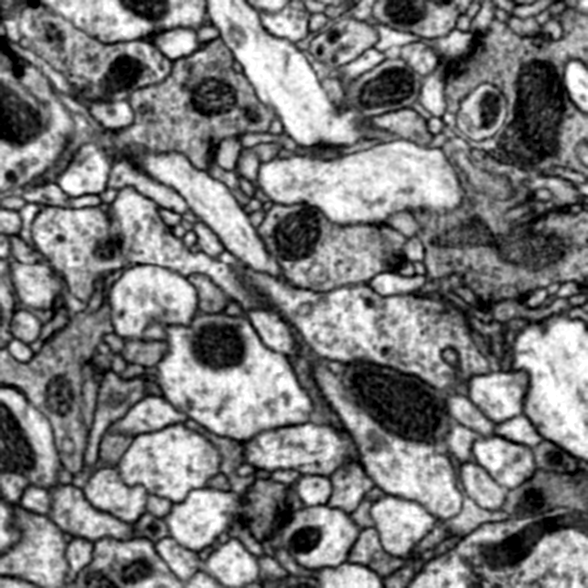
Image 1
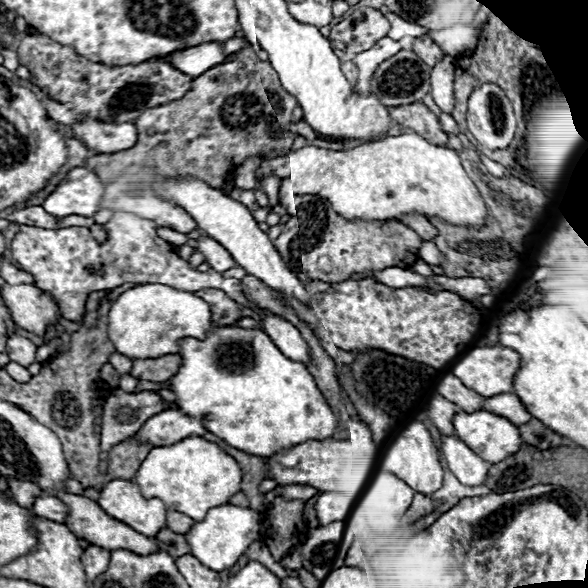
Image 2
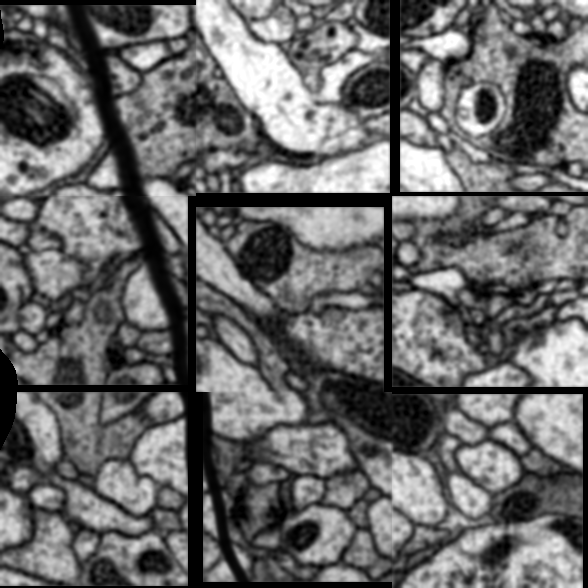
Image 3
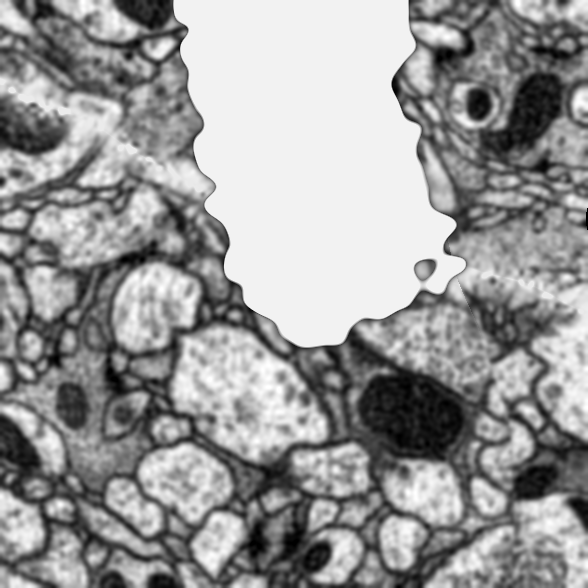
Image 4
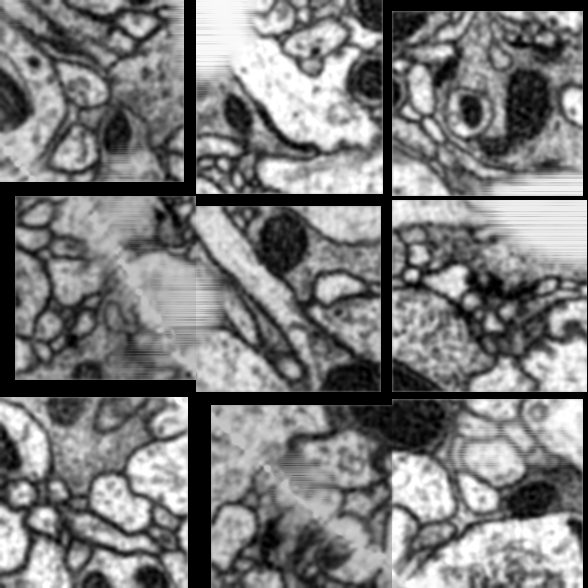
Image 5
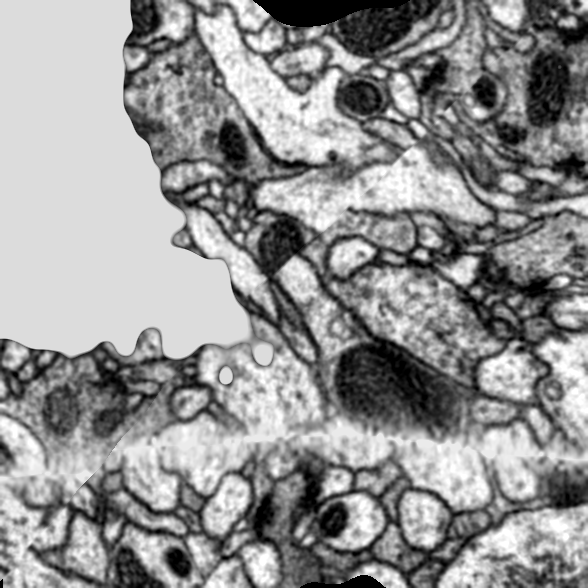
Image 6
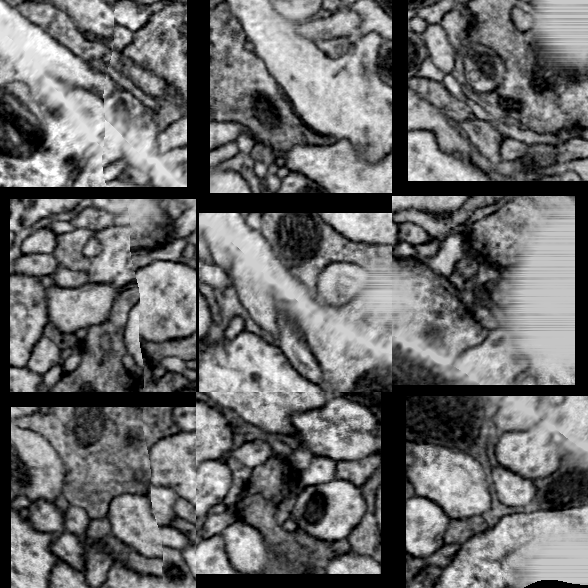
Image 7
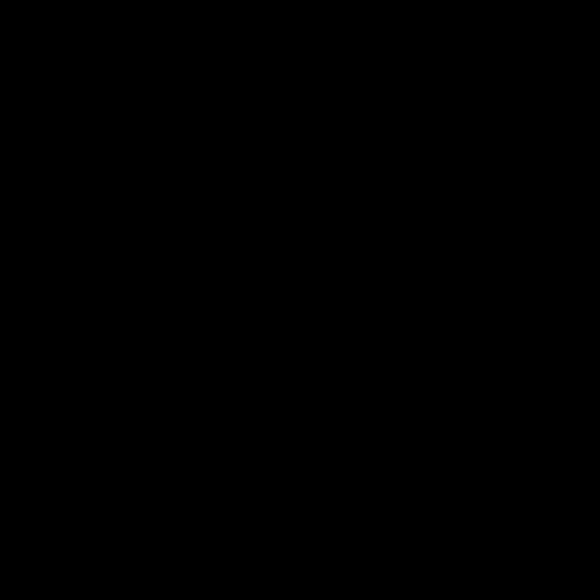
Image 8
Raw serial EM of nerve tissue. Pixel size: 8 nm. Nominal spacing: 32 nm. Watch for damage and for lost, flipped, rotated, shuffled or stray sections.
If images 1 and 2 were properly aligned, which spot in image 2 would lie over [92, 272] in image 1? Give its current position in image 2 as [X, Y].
[83, 293]

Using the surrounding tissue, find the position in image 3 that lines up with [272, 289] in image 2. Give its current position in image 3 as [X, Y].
[224, 294]

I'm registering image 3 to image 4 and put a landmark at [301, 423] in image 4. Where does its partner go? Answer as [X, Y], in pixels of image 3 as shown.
[282, 405]

